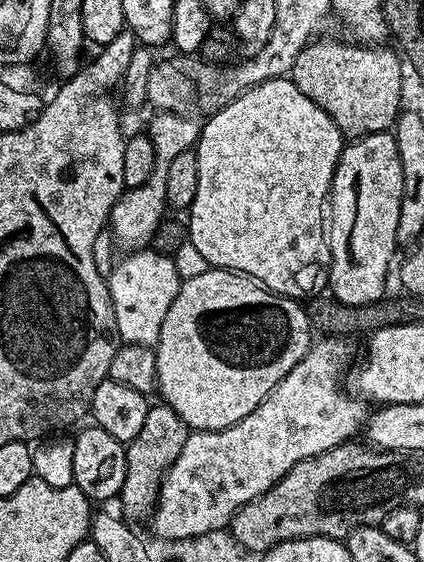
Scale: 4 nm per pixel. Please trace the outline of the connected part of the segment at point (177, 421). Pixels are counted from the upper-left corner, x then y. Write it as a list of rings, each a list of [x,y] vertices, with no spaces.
[[[156,402],[149,407],[146,422],[142,426],[138,438],[126,445],[126,482],[122,482],[122,490],[118,497],[119,511],[125,520],[137,522],[147,521],[156,511],[156,499],[160,496],[160,481],[165,472],[182,454],[182,446],[186,446],[186,438],[190,429],[169,404]]]

